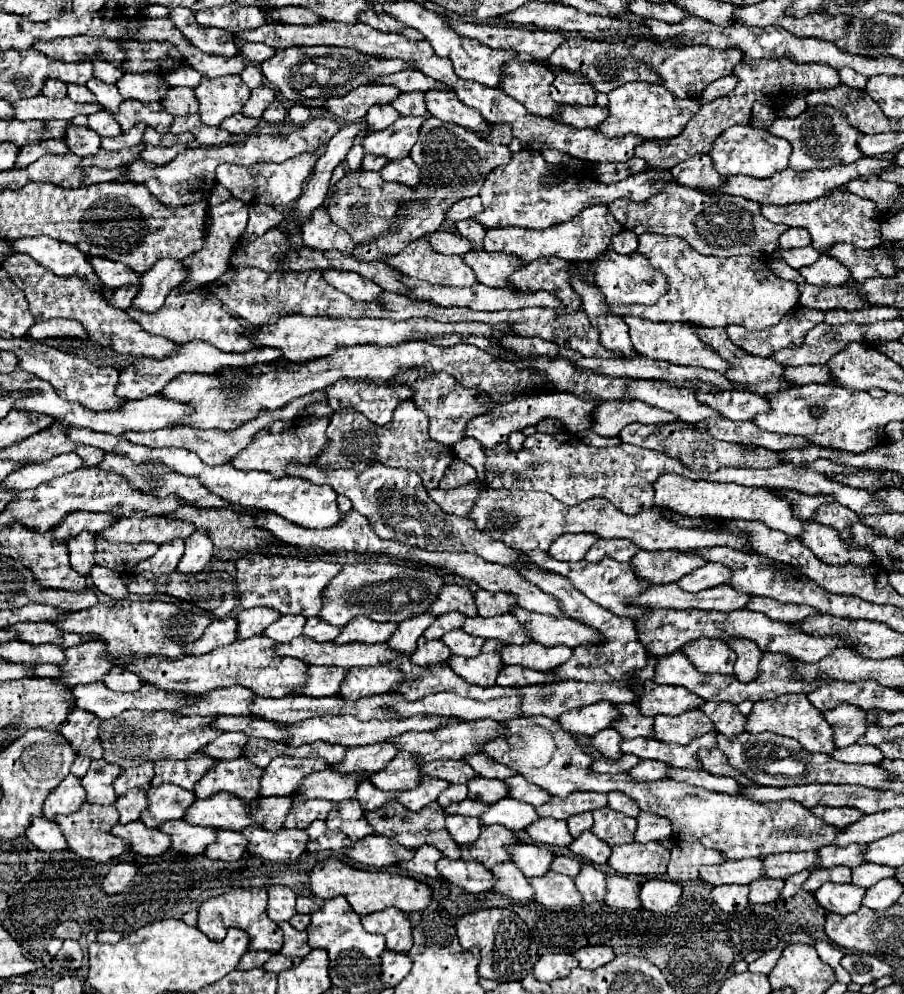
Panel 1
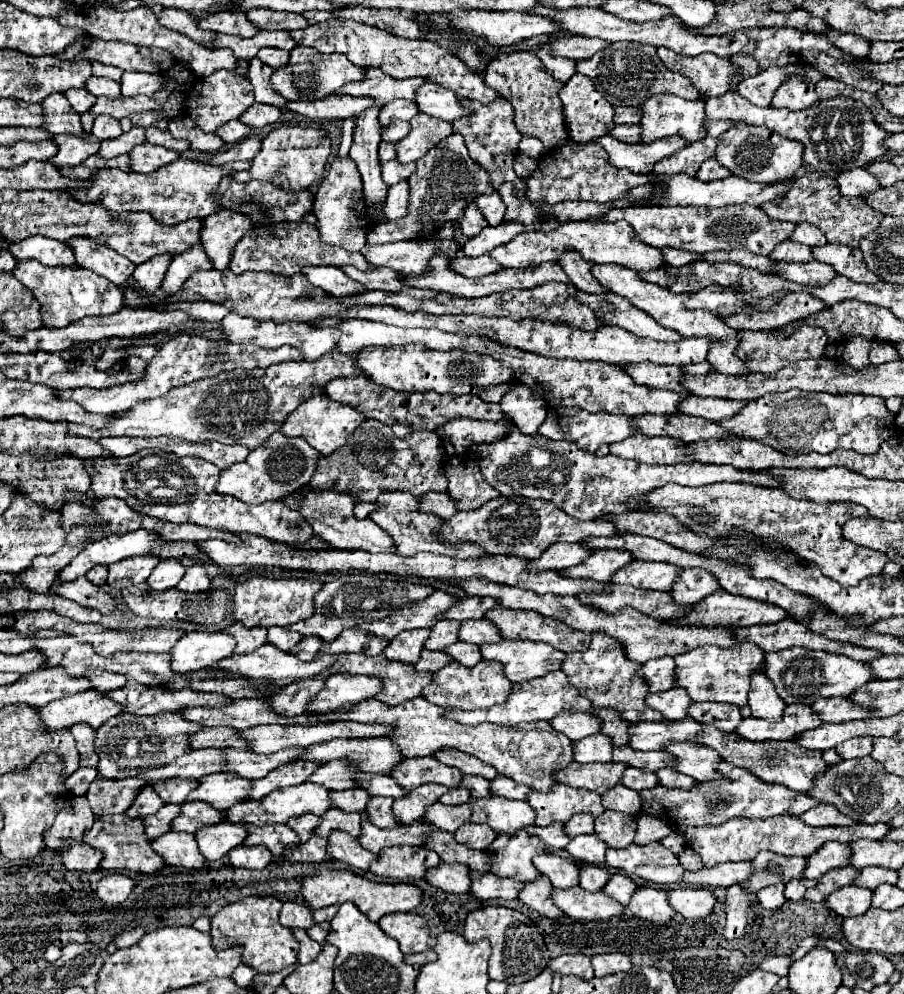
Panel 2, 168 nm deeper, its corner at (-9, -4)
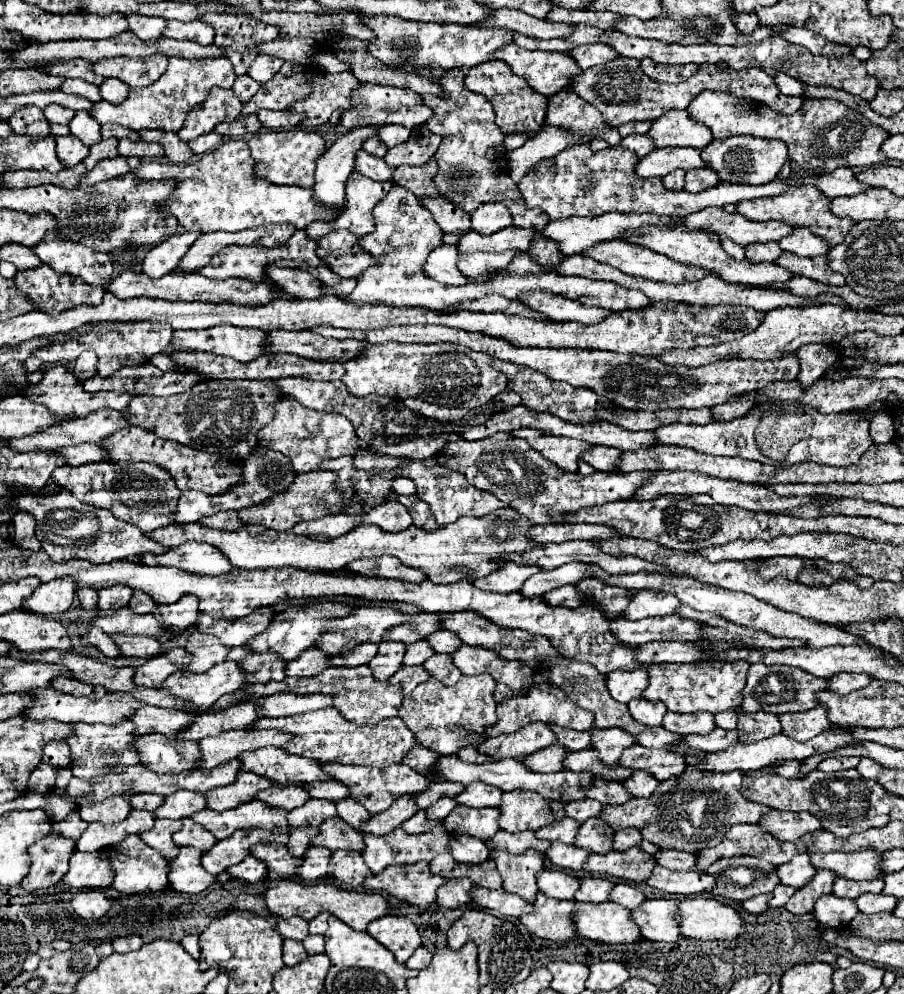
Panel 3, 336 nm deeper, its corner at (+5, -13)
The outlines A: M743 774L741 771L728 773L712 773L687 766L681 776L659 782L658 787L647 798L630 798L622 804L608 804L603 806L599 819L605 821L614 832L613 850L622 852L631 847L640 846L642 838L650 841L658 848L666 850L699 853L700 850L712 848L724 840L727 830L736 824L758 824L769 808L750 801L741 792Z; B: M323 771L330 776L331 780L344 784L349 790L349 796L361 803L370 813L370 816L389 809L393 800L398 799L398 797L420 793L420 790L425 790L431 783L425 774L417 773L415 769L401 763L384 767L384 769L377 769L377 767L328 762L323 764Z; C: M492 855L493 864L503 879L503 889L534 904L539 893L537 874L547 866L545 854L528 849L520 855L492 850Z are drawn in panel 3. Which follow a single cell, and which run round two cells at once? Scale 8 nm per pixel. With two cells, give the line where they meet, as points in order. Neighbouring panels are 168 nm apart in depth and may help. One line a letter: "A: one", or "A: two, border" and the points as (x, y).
A: two, border (615, 831), (632, 827), (643, 837)
B: one
C: one

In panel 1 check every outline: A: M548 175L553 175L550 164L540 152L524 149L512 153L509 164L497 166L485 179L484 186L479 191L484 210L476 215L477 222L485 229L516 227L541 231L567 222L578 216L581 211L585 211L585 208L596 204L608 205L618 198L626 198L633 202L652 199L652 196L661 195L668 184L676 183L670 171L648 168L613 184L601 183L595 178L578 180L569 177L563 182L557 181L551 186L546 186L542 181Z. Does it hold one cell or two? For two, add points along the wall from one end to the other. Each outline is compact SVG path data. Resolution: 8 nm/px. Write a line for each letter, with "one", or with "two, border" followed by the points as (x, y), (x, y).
A: one

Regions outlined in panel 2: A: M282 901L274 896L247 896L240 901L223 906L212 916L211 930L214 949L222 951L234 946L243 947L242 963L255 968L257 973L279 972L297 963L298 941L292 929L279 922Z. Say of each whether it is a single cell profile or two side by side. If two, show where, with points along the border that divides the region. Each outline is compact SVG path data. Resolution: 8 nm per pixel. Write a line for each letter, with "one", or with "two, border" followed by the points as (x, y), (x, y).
A: one

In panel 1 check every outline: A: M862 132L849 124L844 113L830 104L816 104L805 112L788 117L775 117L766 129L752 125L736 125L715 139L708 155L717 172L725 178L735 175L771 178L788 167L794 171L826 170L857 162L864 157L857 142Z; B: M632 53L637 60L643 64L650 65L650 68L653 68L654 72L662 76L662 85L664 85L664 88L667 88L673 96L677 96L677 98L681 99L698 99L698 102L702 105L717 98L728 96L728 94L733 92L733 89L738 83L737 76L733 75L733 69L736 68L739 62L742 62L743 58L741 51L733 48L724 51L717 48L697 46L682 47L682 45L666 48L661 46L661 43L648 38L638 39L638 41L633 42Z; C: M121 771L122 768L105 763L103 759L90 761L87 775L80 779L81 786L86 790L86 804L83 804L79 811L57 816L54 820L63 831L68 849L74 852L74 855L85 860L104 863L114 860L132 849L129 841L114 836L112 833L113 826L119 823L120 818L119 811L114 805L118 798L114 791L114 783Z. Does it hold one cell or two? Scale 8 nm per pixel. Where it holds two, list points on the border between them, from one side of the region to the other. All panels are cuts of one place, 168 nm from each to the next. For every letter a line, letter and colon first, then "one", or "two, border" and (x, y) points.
A: two, border (765, 129), (778, 137), (782, 137), (790, 145), (789, 166)
B: two, border (732, 73), (712, 81), (700, 94), (699, 99)
C: two, border (86, 803), (100, 804), (113, 805)

